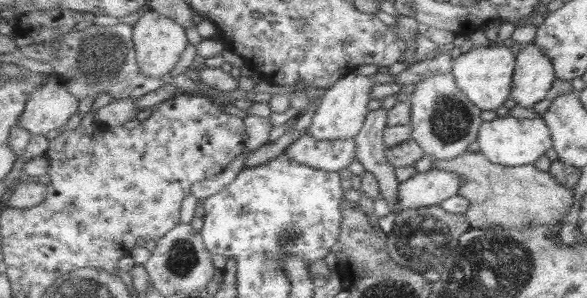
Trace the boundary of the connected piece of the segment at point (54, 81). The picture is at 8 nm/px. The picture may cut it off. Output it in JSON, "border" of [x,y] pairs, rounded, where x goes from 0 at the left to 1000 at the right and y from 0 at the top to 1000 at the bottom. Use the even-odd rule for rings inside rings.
{"border":[[[78,252],[77,279],[53,315],[32,419],[55,453],[78,453],[109,426],[119,393],[133,376],[136,332],[104,285],[95,252]]]}

